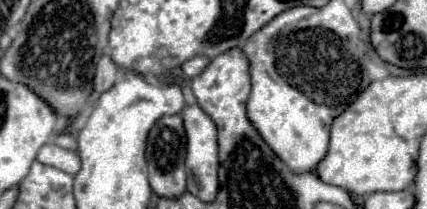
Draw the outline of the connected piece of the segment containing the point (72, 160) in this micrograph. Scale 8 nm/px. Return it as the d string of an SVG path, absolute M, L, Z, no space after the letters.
M50 145L52 151L40 151L38 153L38 161L52 165L56 169L62 169L70 175L76 175L80 171L80 157L76 151L68 151L68 149L60 149L56 145Z

